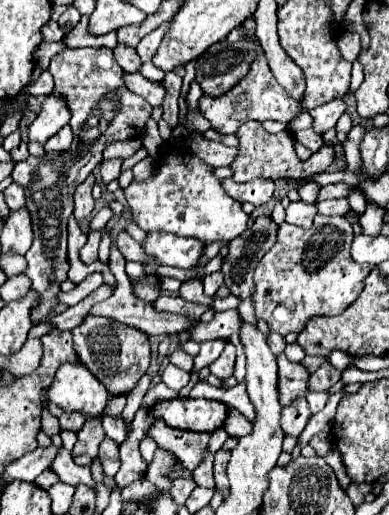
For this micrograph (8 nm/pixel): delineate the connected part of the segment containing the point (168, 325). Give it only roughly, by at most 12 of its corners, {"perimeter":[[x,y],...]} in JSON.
{"perimeter":[[112,247],[110,271],[118,287],[92,307],[146,335],[174,335],[192,325],[182,315],[158,311],[138,299],[124,271],[126,259]]}

